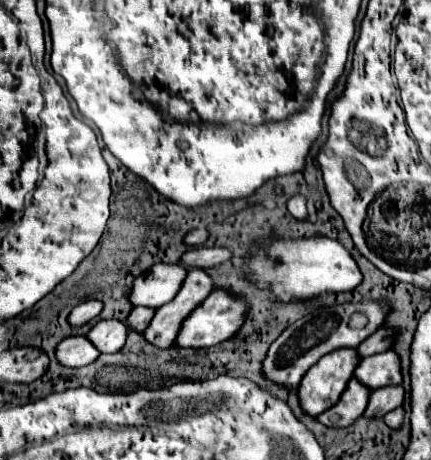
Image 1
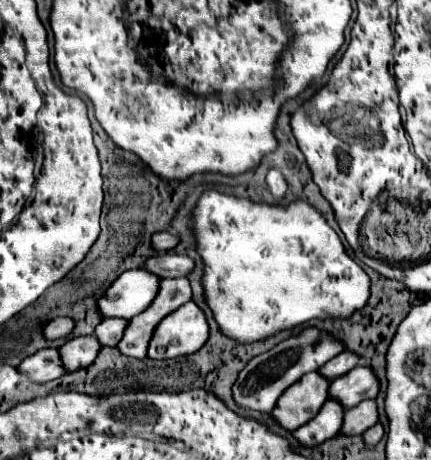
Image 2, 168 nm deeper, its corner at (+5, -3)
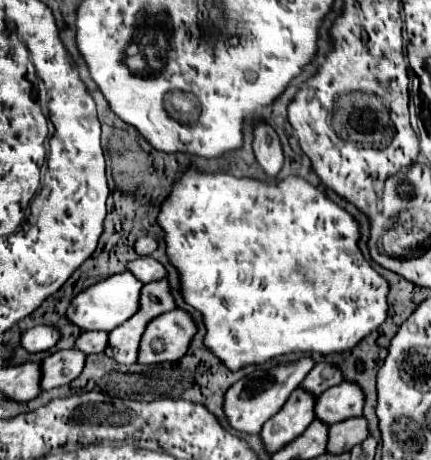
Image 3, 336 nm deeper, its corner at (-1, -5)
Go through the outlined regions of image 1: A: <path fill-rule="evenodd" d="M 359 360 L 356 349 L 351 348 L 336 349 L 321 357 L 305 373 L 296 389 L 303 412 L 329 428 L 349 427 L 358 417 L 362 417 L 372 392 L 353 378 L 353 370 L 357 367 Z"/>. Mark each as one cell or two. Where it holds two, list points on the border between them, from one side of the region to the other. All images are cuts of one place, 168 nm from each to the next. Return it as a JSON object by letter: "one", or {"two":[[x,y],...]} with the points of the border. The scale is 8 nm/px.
{"A":{"two":[[352,377],[340,394],[340,397],[329,408],[323,410],[314,418]]}}

